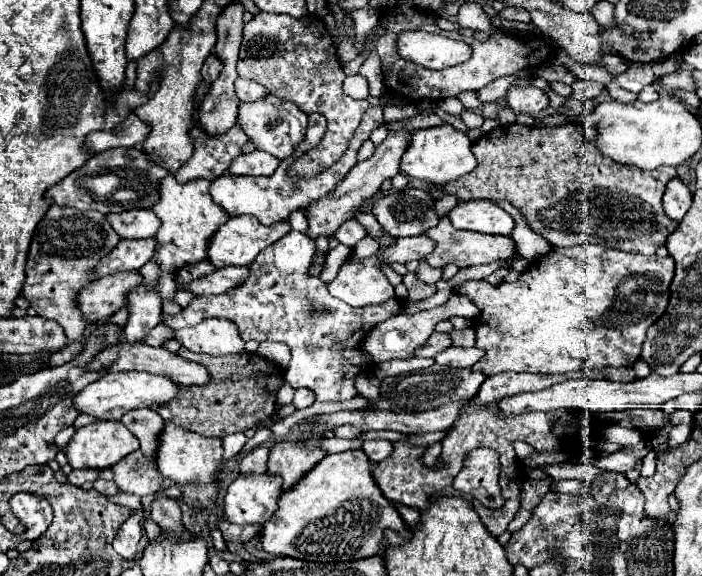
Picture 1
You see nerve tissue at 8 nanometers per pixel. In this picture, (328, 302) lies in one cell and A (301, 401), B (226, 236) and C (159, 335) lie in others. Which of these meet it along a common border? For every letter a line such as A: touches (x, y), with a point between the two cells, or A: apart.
A: touches (308, 389)
B: touches (269, 245)
C: touches (168, 326)

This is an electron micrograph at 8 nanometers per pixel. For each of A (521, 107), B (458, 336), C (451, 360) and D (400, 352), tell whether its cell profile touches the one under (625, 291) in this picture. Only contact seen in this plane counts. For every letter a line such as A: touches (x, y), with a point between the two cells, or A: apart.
A: apart
B: touches (475, 334)
C: touches (481, 357)
D: touches (472, 301)

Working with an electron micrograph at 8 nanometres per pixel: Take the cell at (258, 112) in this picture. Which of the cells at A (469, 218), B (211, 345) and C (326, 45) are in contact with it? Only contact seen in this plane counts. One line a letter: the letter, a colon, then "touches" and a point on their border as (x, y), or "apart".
A: apart
B: apart
C: touches (289, 101)

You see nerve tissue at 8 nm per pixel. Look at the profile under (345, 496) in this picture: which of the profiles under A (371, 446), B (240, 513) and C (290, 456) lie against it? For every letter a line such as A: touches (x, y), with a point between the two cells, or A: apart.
A: touches (367, 455)
B: touches (276, 509)
C: touches (304, 475)

